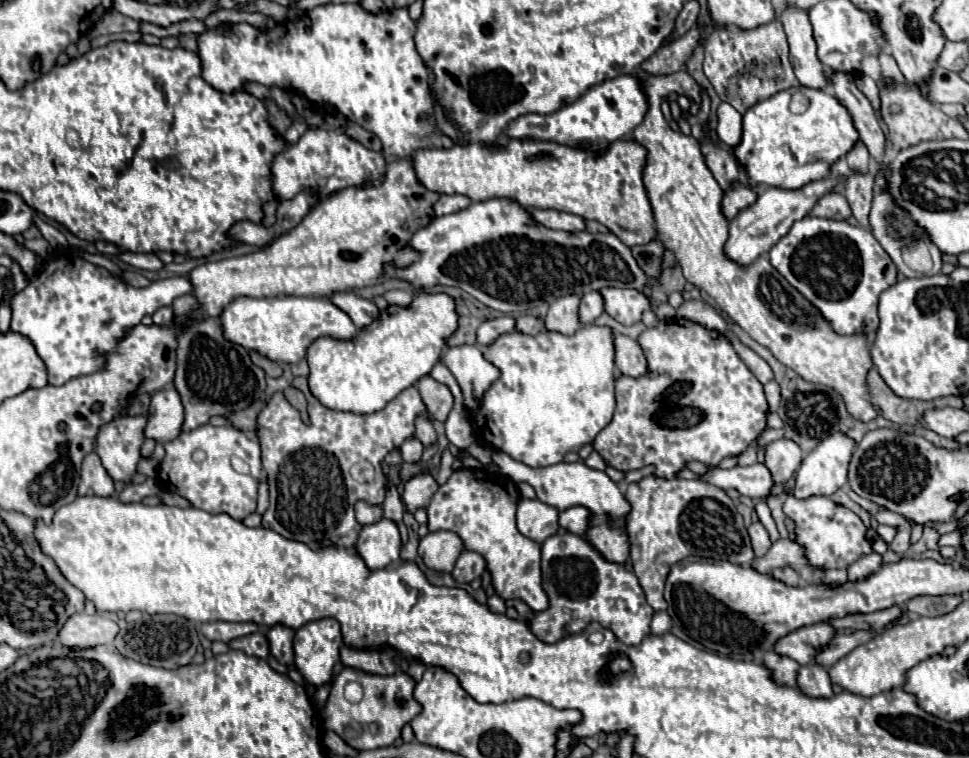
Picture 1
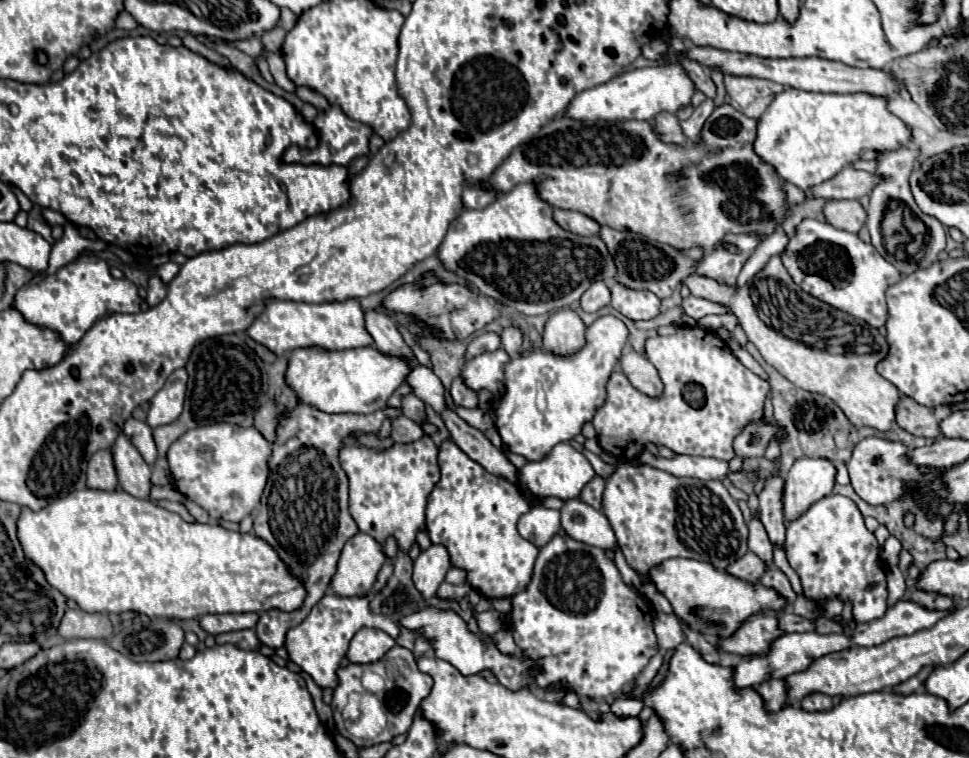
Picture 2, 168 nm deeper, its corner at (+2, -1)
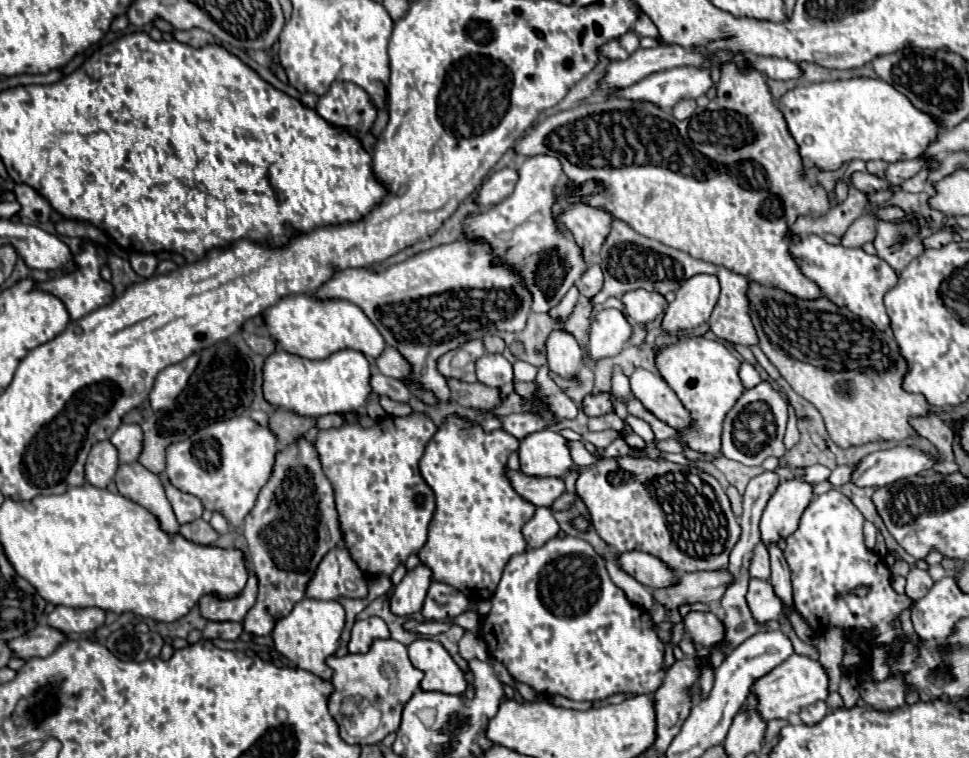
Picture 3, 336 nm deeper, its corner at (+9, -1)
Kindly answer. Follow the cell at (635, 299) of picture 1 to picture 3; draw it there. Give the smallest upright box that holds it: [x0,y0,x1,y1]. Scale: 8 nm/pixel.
[622,289,666,325]

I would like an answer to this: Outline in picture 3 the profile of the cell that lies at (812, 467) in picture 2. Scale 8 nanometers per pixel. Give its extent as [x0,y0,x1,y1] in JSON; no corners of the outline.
[760,479,812,547]

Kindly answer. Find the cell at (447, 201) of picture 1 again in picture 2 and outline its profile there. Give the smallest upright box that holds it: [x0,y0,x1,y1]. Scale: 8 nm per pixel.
[461,187,495,209]

